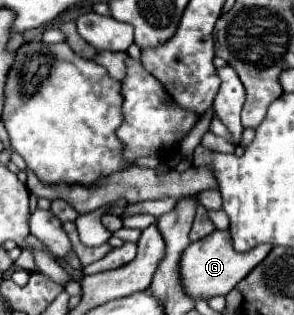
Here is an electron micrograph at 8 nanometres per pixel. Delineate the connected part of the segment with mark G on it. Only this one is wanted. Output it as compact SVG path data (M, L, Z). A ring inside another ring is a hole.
M213 231L207 237L191 243L181 259L179 259L179 281L181 289L191 297L191 299L211 299L215 295L227 295L253 267L257 267L271 247L255 247L255 251L245 251L237 253L231 247L231 239L227 239L227 231Z

